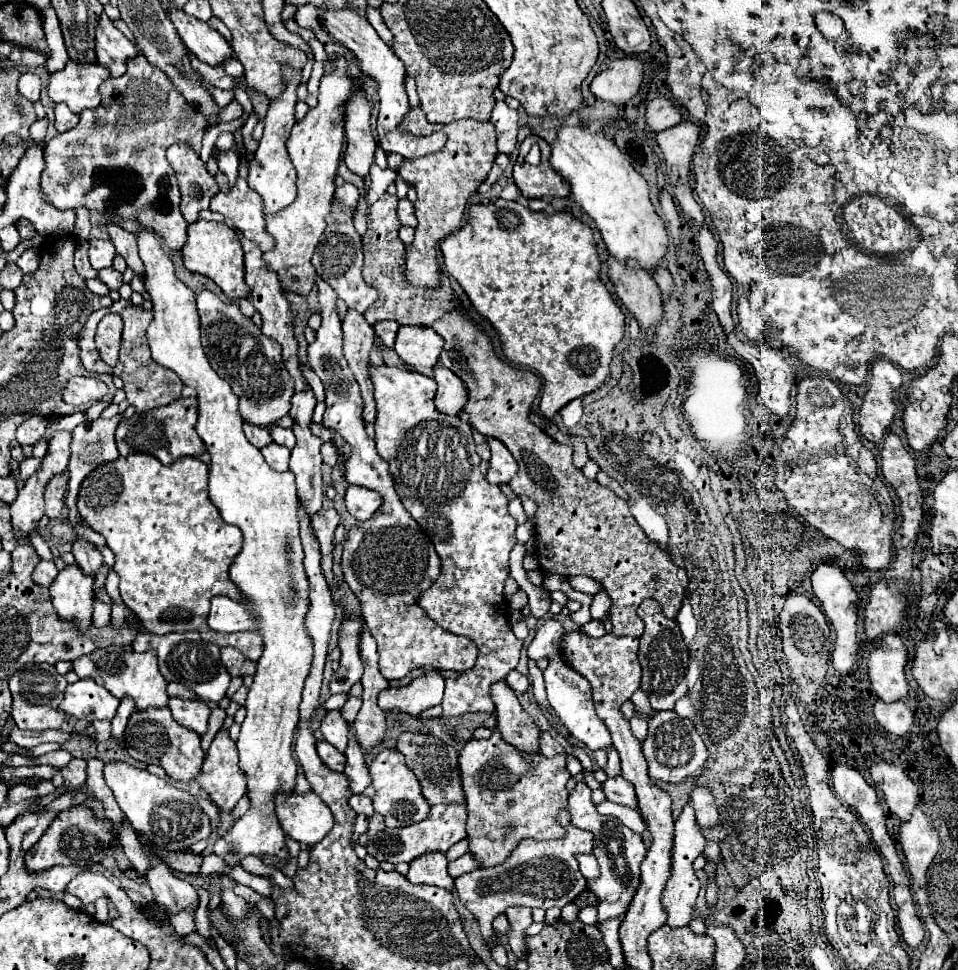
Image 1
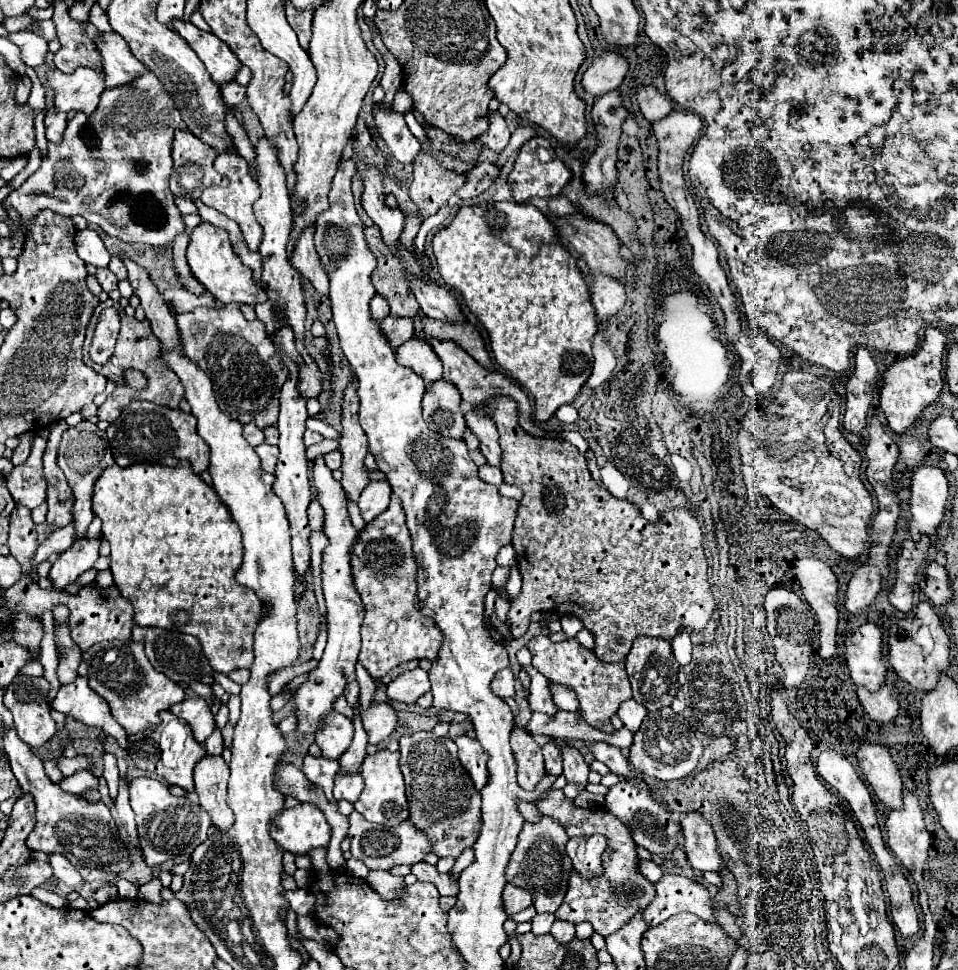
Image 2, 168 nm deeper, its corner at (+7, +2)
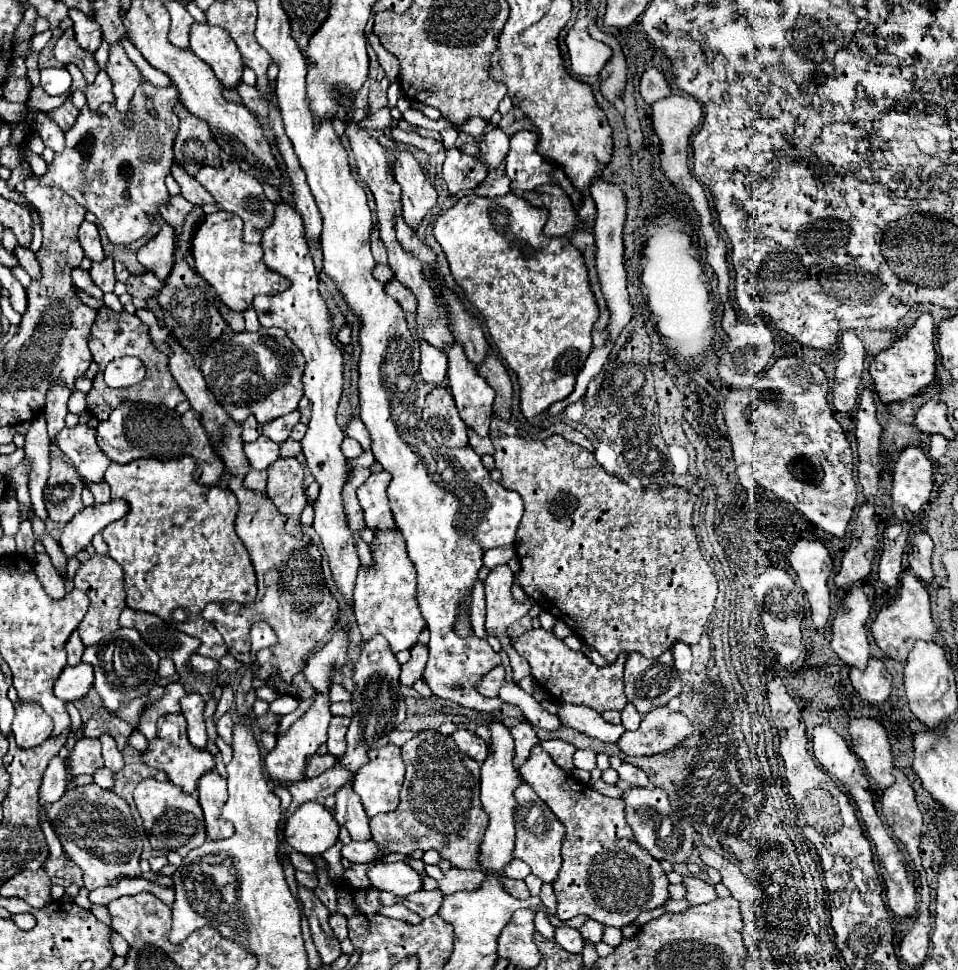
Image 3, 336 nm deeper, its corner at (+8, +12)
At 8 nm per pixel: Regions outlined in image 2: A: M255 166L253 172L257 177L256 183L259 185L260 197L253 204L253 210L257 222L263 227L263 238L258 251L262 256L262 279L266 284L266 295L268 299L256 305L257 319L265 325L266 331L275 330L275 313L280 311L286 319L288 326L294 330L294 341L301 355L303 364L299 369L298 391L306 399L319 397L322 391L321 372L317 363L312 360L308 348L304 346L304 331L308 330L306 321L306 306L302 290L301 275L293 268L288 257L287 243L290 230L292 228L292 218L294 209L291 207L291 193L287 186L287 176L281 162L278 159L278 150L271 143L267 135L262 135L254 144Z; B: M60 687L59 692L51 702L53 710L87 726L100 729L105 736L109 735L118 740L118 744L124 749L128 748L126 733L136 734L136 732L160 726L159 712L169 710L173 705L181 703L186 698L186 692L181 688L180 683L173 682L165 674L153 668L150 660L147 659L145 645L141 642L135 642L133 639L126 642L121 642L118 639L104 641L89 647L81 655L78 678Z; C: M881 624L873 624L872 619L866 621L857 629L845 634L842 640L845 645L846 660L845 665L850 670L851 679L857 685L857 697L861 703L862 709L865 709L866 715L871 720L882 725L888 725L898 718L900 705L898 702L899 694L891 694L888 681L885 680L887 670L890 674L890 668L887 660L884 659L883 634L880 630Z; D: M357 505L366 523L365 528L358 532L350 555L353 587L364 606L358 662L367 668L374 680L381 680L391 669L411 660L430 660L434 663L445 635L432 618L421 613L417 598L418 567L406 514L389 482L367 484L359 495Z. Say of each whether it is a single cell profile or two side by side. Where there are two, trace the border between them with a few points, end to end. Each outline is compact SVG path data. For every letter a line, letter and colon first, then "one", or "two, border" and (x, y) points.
A: one
B: two, border (78, 677), (83, 676), (87, 680), (88, 685), (107, 702), (109, 713), (126, 732)
C: two, border (887, 684), (884, 684), (876, 691), (871, 691), (860, 685), (858, 687)
D: two, border (391, 490), (389, 492), (388, 506), (366, 523)

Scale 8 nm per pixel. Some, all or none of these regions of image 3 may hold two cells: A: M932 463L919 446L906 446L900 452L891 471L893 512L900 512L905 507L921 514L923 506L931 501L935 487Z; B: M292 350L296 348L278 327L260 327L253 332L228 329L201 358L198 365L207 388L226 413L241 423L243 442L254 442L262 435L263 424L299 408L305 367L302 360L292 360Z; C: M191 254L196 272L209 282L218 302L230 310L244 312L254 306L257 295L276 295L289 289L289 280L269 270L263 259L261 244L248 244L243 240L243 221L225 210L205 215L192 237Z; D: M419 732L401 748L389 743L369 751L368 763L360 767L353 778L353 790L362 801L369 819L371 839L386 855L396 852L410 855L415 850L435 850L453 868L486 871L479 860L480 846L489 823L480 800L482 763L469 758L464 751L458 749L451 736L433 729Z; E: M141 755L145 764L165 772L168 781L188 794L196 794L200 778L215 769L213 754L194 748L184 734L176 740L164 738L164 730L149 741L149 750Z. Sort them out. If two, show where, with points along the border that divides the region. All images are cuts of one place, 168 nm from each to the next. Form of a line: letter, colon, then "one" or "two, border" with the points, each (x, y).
A: one
B: two, border (241, 423), (251, 414), (261, 425)
C: one
D: two, border (401, 748), (404, 777), (398, 793), (398, 804), (390, 811), (377, 813), (369, 819)
E: one

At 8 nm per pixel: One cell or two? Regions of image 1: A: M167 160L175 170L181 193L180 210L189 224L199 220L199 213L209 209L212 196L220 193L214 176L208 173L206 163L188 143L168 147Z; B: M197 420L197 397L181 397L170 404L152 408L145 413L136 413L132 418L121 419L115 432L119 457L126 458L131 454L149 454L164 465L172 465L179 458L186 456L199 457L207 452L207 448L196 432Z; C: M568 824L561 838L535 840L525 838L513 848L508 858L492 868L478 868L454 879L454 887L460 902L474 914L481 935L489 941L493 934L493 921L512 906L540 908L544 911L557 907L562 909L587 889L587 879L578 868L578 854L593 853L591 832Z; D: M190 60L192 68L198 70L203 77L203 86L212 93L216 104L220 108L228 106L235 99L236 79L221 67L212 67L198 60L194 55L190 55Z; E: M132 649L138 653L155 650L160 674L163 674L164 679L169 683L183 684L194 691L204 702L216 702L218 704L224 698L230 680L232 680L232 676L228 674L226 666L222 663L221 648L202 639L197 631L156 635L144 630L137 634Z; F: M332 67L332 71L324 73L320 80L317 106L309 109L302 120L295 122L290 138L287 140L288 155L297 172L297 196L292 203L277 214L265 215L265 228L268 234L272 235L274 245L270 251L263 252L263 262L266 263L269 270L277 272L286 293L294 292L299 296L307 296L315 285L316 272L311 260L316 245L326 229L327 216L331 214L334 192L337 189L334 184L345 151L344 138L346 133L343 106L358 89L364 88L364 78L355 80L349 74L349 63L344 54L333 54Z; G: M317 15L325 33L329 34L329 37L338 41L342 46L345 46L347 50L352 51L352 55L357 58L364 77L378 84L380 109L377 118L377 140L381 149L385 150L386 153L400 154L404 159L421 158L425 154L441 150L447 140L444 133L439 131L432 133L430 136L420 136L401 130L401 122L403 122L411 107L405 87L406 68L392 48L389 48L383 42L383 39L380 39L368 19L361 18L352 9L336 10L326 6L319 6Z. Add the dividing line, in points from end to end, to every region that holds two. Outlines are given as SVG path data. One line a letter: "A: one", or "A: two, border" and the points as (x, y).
A: one
B: one
C: one
D: two, border (203, 81), (219, 89), (233, 91)
E: one
F: one
G: one

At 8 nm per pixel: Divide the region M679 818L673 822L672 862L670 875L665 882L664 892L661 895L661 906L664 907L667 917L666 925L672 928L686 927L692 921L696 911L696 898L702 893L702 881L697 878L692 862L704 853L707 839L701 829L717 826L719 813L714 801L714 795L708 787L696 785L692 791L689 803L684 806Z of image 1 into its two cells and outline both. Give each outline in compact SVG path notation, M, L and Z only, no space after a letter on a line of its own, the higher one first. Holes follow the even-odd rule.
M696 785L689 798L689 803L692 804L699 829L717 826L719 813L714 801L714 795L710 793L708 787Z
M687 803L681 811L679 818L673 822L672 862L670 875L665 882L664 892L661 895L661 906L664 907L667 917L666 925L672 928L686 927L692 921L696 911L696 898L702 893L702 881L697 878L692 862L704 853L707 839L701 829L697 827L692 804Z

